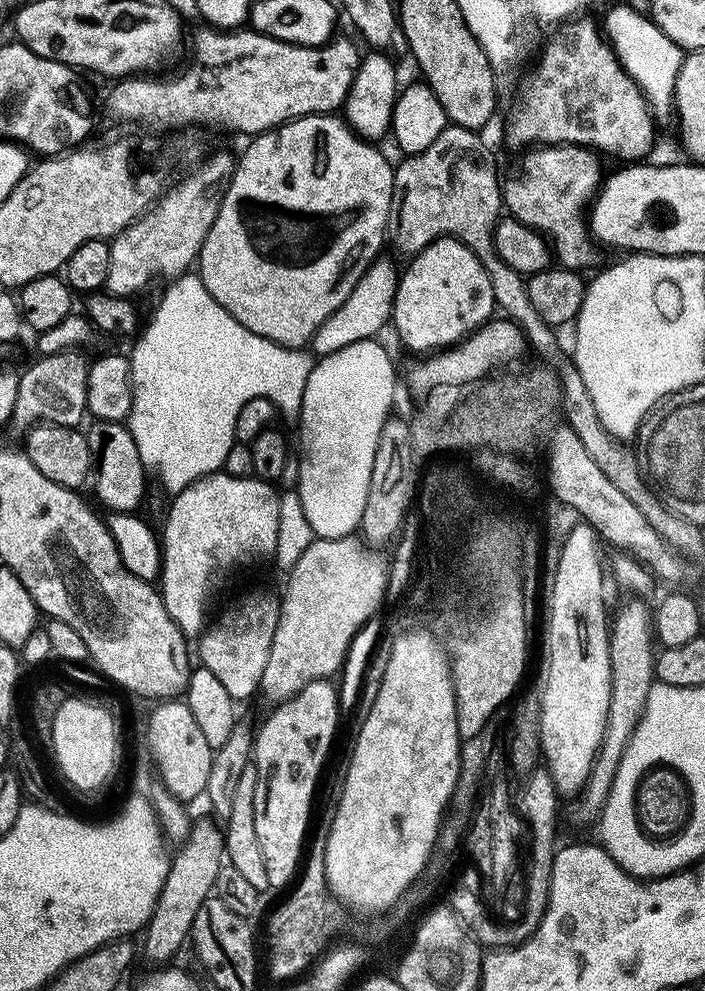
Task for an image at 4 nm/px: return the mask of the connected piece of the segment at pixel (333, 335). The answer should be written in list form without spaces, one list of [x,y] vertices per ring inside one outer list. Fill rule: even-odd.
[[[381,258],[370,266],[370,270],[358,282],[354,294],[346,298],[346,302],[325,322],[312,339],[310,348],[317,357],[338,354],[338,350],[346,350],[354,346],[354,342],[375,340],[384,327],[393,323],[392,311],[396,305],[396,291],[400,285],[401,269],[395,268],[387,258]]]

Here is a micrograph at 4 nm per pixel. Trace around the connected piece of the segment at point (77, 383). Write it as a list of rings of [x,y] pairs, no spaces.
[[[73,350],[56,353],[53,356],[45,356],[37,359],[37,364],[32,364],[28,369],[23,369],[20,385],[18,386],[18,406],[14,406],[14,418],[12,419],[11,431],[27,434],[33,428],[41,424],[53,424],[59,428],[79,429],[84,416],[88,411],[88,370],[90,367],[89,357],[84,357],[83,351]]]

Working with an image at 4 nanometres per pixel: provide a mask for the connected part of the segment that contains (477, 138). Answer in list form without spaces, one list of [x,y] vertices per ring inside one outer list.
[[[449,126],[438,135],[438,140],[424,153],[409,155],[401,164],[395,165],[396,181],[394,182],[394,202],[392,203],[392,220],[390,236],[400,243],[400,252],[407,258],[415,258],[422,250],[426,250],[439,240],[460,240],[482,262],[486,274],[490,278],[490,286],[494,286],[496,307],[513,324],[519,325],[529,345],[547,346],[556,332],[543,320],[542,314],[534,308],[528,293],[529,281],[520,273],[510,270],[496,249],[496,226],[505,211],[504,194],[502,191],[502,175],[496,169],[496,160],[490,149],[484,145],[485,137],[478,132],[465,128]]]

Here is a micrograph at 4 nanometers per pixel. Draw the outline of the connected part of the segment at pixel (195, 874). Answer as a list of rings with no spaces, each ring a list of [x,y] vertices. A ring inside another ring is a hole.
[[[211,817],[195,819],[190,836],[181,845],[171,861],[163,894],[156,904],[155,913],[145,931],[146,942],[142,950],[156,966],[169,965],[191,937],[194,922],[202,906],[215,893],[218,874],[226,862],[225,831]],[[209,818],[209,819],[208,819]]]

